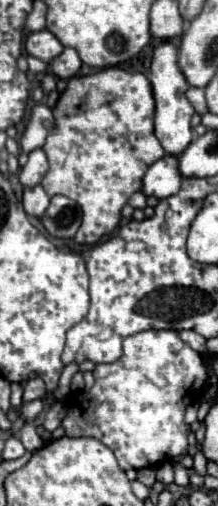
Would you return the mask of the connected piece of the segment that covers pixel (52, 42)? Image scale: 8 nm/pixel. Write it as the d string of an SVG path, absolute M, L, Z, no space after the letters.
M39 30L27 36L25 40L25 50L29 56L35 56L43 62L51 62L63 52L61 42L49 32L49 30Z

